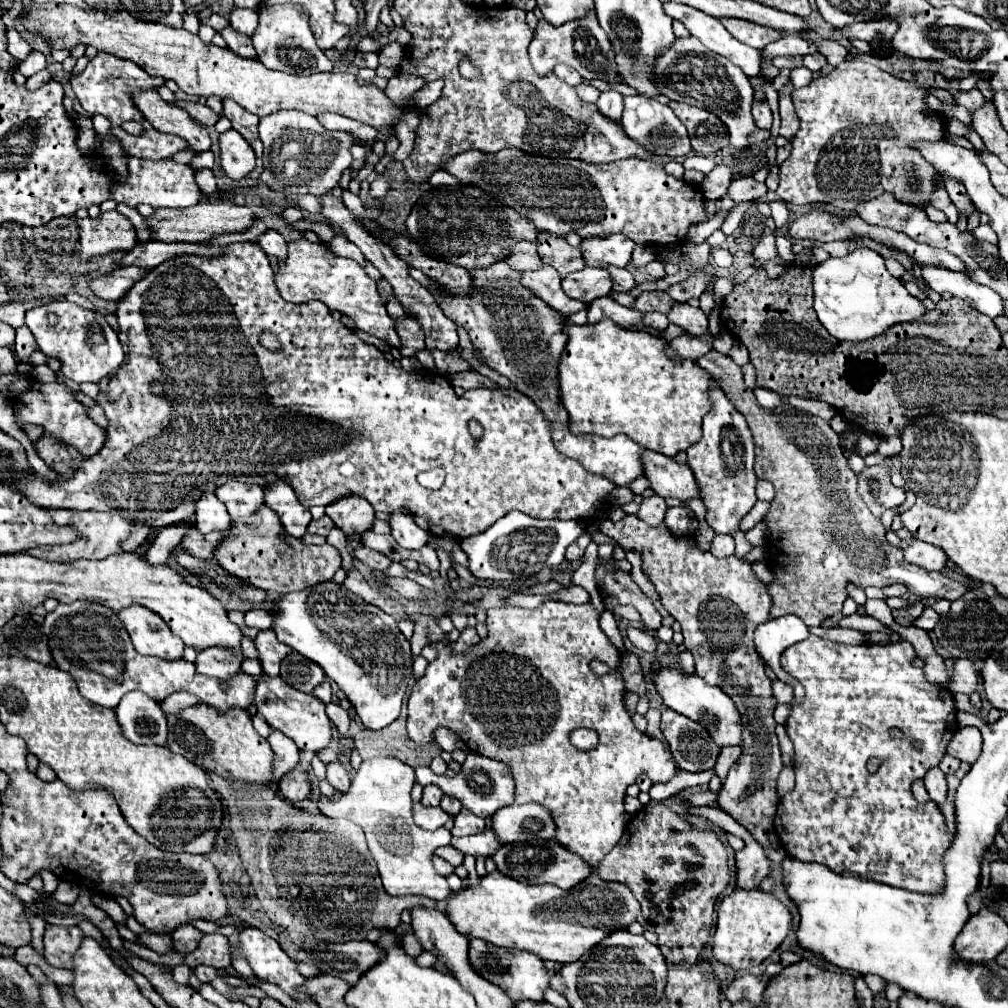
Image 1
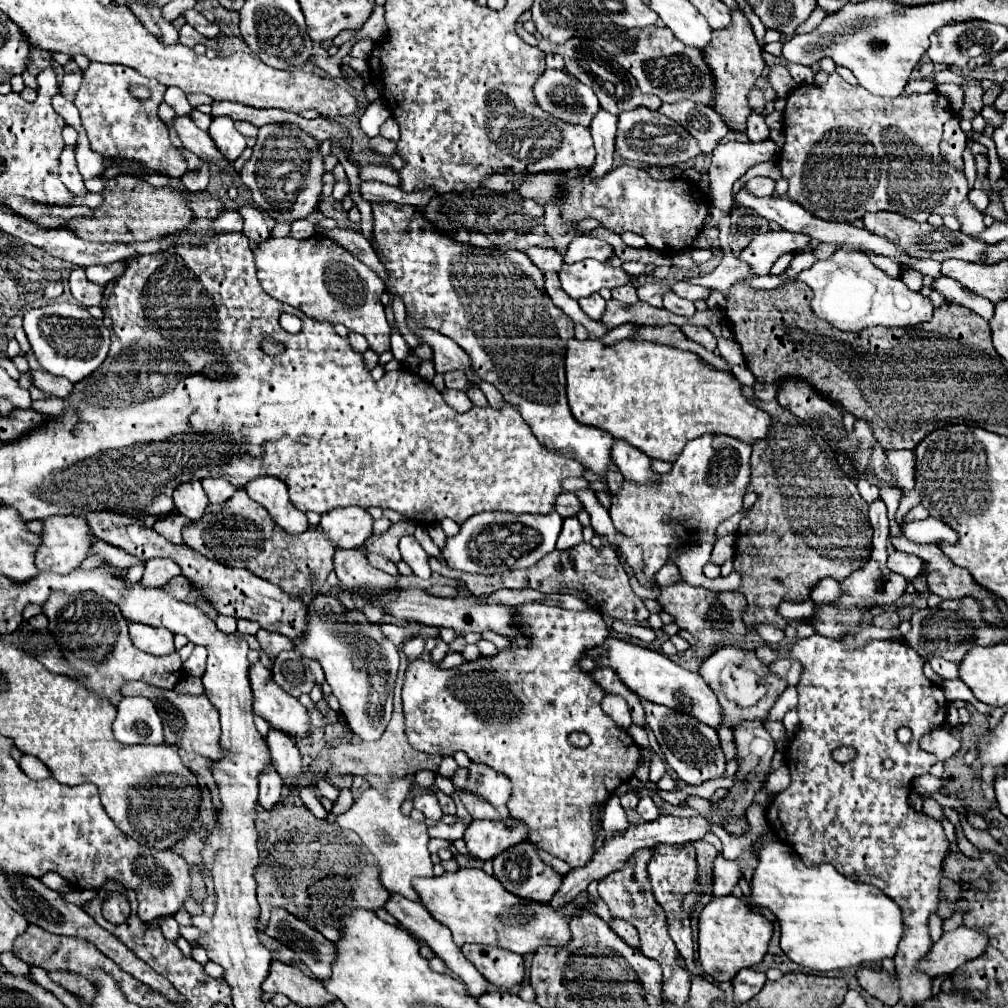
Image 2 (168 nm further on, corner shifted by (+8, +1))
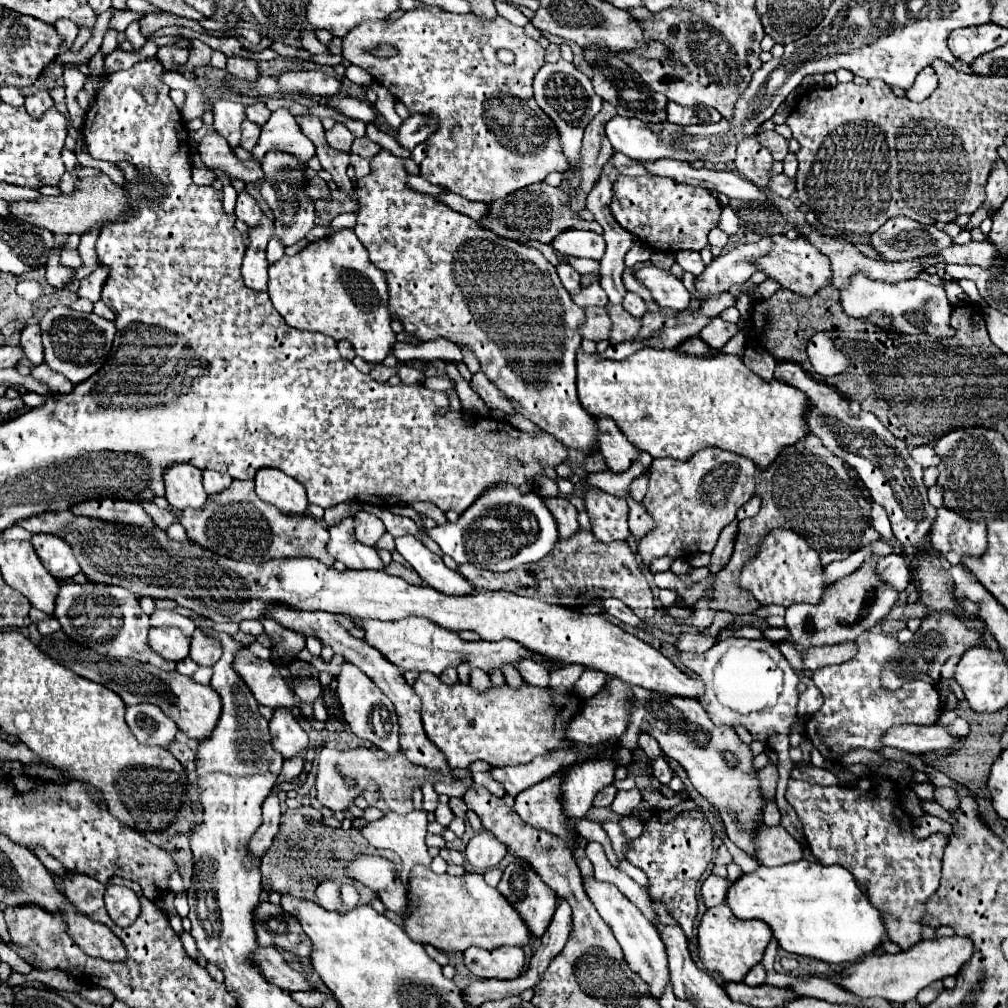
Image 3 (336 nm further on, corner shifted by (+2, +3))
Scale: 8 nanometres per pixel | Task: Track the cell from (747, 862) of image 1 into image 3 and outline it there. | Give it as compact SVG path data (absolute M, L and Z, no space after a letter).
M711 874L701 886L701 896L703 896L705 906L713 908L713 906L723 904L725 902L725 894L727 894L727 886L729 886L727 878L719 878L719 876Z

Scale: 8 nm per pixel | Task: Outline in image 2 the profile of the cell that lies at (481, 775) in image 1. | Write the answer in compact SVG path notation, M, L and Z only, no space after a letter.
M471 762L471 766L467 768L469 776L467 776L467 784L465 784L465 792L471 792L483 800L487 800L493 808L503 808L509 800L509 780L505 780L505 776L501 776L499 772L495 772L493 768L485 766L485 764L475 764Z

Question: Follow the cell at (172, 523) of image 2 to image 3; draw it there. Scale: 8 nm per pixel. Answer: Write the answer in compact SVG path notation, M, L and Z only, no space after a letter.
M141 502L141 506L145 508L145 512L153 518L153 522L159 526L159 528L169 528L169 524L173 524L177 520L177 516L169 510L161 510L155 506L155 502Z

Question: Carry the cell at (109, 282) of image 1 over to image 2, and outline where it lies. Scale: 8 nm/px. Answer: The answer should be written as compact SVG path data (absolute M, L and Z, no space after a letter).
M73 268L69 274L69 286L73 298L83 306L99 306L103 300L105 286L97 286L85 276L85 268Z

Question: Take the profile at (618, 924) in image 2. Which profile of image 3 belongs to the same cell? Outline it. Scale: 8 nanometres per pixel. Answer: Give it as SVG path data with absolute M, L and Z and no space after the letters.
M591 876L589 880L585 880L585 892L595 904L599 916L613 930L619 946L623 948L631 972L635 972L649 986L651 996L659 1000L667 988L669 968L667 968L667 952L663 950L663 942L659 942L659 934L655 934L655 926L651 926L651 922L643 916L643 912L633 902L629 902L615 884L599 882L595 880L595 876Z

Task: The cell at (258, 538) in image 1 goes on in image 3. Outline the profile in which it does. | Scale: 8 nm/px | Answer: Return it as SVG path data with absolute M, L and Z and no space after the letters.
M233 480L231 486L219 494L207 498L201 508L189 508L179 512L187 538L199 542L207 550L225 554L227 558L245 562L267 562L271 558L311 556L331 566L335 560L327 554L327 528L307 514L285 514L273 504L257 498L253 480Z

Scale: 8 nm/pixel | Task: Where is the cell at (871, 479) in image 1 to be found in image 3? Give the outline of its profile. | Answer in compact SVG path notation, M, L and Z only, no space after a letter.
M875 556L867 558L859 570L841 578L833 588L829 588L819 606L799 604L787 608L785 628L789 630L789 636L785 640L791 642L799 654L813 646L857 640L859 634L873 628L889 614L889 610L897 602L897 596L899 592L891 590L889 586L883 586L883 582L875 578Z

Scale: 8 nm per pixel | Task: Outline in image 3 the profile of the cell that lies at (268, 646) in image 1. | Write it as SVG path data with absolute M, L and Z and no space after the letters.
M261 618L261 624L271 640L271 662L275 662L275 666L283 666L283 656L295 660L297 654L305 648L305 636L301 632L283 628L271 618Z

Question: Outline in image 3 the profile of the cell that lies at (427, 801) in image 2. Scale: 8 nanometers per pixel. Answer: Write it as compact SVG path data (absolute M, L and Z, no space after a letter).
M439 804L439 808L435 810L435 820L441 824L441 826L449 826L449 822L453 820L453 812L447 804Z

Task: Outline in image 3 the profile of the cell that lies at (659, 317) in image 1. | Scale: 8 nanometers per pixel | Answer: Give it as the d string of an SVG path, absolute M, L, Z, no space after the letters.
M565 264L565 266L557 266L557 274L559 274L563 286L565 286L571 294L577 294L577 292L581 290L581 274L575 272L569 264Z

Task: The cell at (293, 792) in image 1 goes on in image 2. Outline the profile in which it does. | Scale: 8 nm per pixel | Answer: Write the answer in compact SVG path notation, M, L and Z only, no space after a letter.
M269 730L267 734L267 746L271 750L271 760L273 760L273 766L277 768L281 780L285 784L293 784L301 774L303 774L303 764L301 764L301 754L295 746L295 742L279 732L279 730Z

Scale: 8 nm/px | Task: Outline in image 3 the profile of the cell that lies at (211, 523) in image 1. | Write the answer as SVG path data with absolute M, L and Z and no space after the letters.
M187 462L169 464L163 472L165 480L165 498L169 500L171 508L185 510L185 508L199 508L207 500L207 492L203 490L201 470Z

